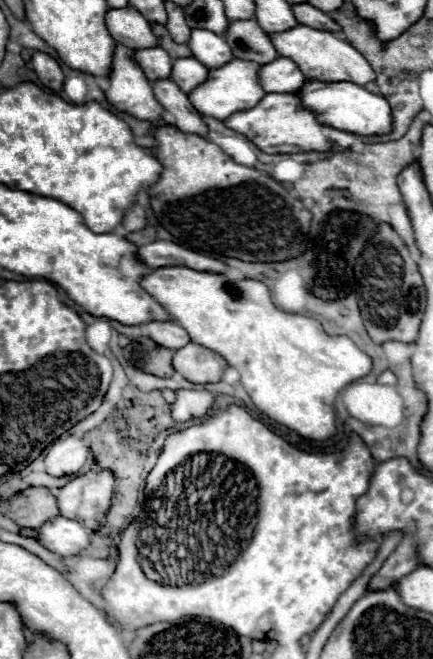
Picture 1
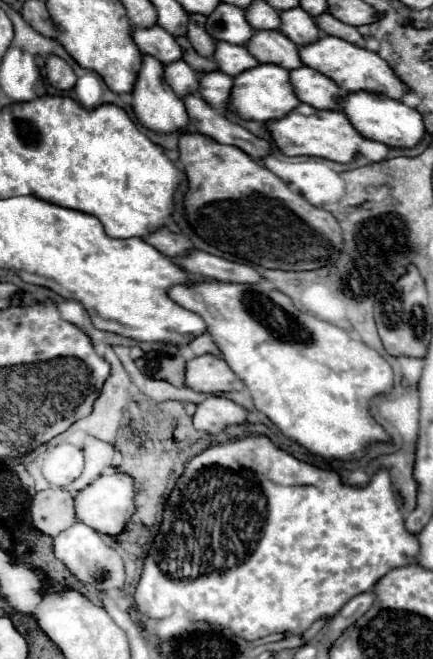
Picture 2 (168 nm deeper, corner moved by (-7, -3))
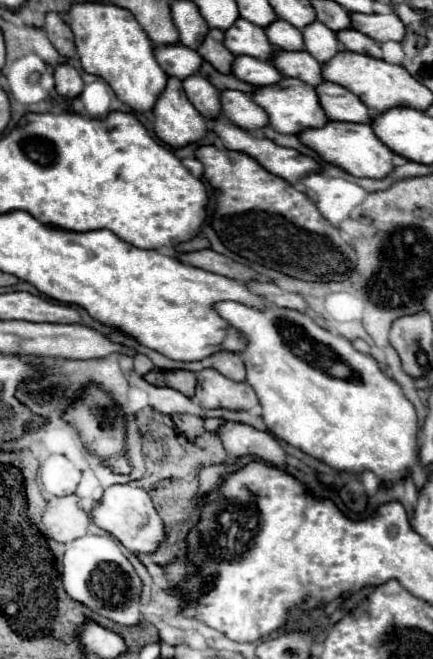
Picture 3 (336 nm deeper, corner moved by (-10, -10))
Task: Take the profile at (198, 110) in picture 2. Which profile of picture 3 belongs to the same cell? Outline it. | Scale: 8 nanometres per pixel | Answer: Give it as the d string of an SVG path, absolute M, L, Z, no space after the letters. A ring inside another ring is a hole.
M220 118L220 120L214 122L214 132L220 136L220 140L226 144L226 148L238 150L238 152L246 152L246 154L252 156L256 162L260 162L266 170L270 170L272 174L284 178L284 180L290 182L290 184L298 184L306 174L312 174L312 172L320 172L320 170L322 170L322 166L320 166L314 158L304 156L304 154L300 154L300 152L296 152L296 150L292 150L292 148L278 146L278 144L274 144L272 140L268 140L268 138L264 138L264 136L258 136L258 134L254 134L254 132L242 130L242 128L230 124L230 122L224 120L224 118Z

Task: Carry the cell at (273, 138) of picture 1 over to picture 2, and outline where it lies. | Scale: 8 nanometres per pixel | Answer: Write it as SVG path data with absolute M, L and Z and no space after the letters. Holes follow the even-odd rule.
M299 103L283 119L265 121L265 127L271 133L277 149L289 157L307 155L307 157L323 157L337 163L349 163L357 153L359 143L363 141L363 137L353 129L349 119L341 111L319 111L307 103Z

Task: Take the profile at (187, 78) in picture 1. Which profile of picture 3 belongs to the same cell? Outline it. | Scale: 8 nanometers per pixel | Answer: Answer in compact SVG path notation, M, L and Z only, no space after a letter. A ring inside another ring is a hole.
M224 90L222 110L230 122L244 130L260 130L268 126L268 114L244 92Z

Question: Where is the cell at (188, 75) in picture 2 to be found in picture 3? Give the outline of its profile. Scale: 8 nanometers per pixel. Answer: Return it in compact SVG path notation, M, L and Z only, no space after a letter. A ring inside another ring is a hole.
M194 74L186 78L182 84L190 102L206 120L218 120L222 116L220 92L214 86L210 86L210 82L206 82L204 76Z

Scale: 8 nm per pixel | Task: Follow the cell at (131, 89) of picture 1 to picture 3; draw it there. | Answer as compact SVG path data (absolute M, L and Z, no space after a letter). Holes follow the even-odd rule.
M168 78L168 86L154 106L154 116L156 136L172 148L194 144L208 132L206 118L192 106L178 78Z

